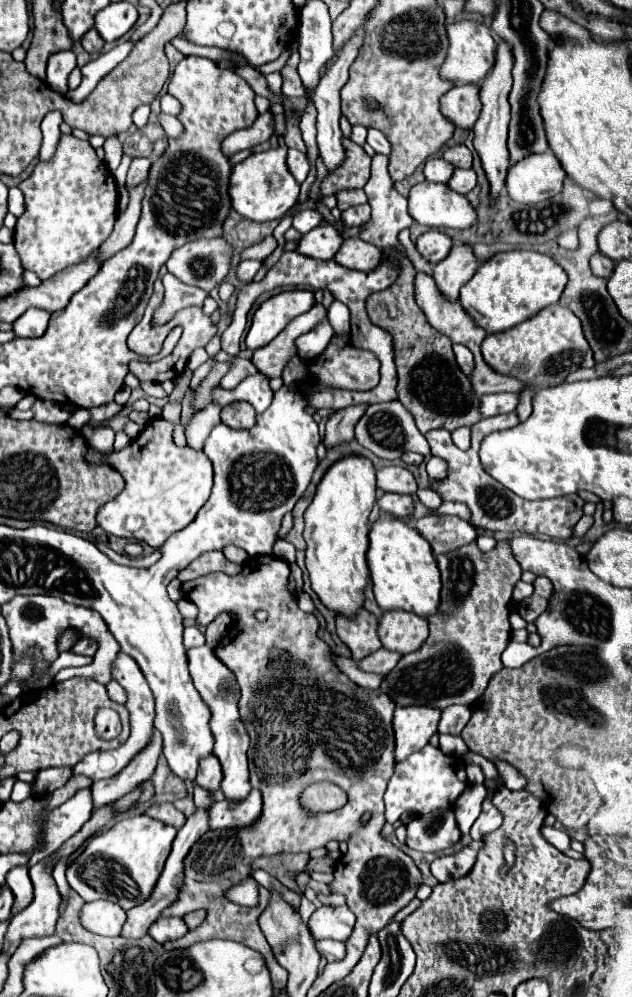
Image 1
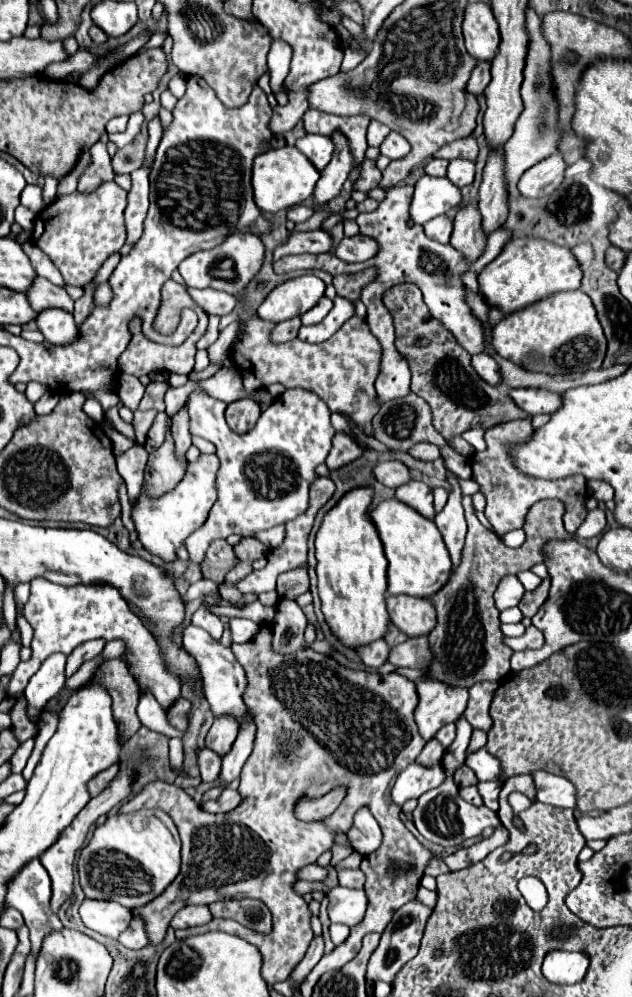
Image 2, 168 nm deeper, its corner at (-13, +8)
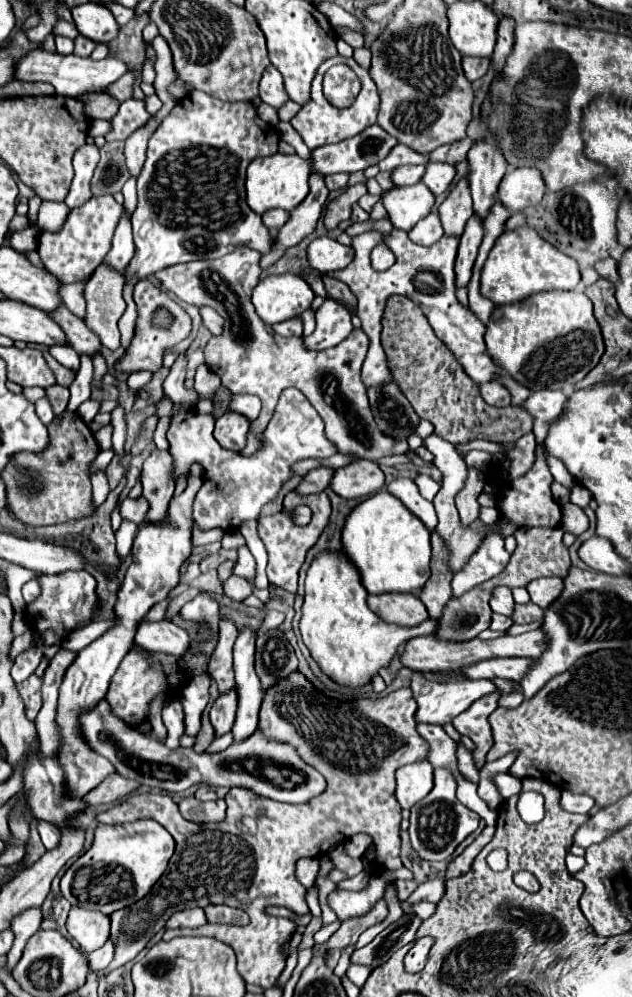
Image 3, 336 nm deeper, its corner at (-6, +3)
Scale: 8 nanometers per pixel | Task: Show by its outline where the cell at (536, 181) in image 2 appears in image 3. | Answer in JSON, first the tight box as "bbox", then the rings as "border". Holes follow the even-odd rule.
{"bbox":[497,167,547,211],"border":[[[519,167],[505,173],[497,191],[497,199],[509,211],[521,211],[529,205],[537,205],[543,199],[545,191],[547,191],[547,185],[539,169]]]}

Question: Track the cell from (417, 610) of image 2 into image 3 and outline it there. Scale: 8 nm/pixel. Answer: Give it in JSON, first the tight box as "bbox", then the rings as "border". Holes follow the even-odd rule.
{"bbox":[369,593,427,627],"border":[[[383,593],[369,597],[369,609],[385,623],[399,627],[417,627],[427,621],[427,609],[417,595],[411,593]]]}

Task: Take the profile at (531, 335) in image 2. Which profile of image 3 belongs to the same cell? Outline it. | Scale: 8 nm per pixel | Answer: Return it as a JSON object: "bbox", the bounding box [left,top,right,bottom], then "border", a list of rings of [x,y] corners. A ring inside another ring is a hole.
{"bbox":[485,291,603,391],"border":[[[581,291],[537,293],[517,305],[495,307],[487,323],[485,343],[489,357],[531,391],[575,385],[603,355],[603,339],[593,317],[593,305]]]}

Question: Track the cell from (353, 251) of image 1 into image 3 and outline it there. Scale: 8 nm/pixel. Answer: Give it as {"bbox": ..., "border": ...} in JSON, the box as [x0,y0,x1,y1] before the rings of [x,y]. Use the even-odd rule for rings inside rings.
{"bbox":[307,237,355,273],"border":[[[317,237],[315,241],[311,241],[311,245],[307,249],[307,257],[309,257],[309,263],[313,269],[327,273],[327,271],[337,271],[337,269],[347,267],[353,261],[355,251],[353,251],[353,247],[341,245],[335,239]]]}

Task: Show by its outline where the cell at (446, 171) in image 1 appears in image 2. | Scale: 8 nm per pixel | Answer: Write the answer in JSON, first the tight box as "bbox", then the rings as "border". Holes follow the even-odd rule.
{"bbox":[424,158,448,176],"border":[[[432,158],[432,160],[428,160],[428,164],[424,166],[424,172],[426,172],[428,176],[444,176],[444,174],[446,174],[446,166],[448,166],[448,160]]]}

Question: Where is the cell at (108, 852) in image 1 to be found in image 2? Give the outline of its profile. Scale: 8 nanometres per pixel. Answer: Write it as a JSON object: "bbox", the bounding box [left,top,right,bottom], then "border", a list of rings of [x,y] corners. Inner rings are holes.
{"bbox":[78,810,180,910],"border":[[[110,810],[106,822],[96,826],[90,842],[78,858],[78,878],[86,898],[114,900],[134,910],[148,904],[164,892],[164,888],[180,872],[180,838],[168,828],[154,810],[138,810],[116,814]]]}

